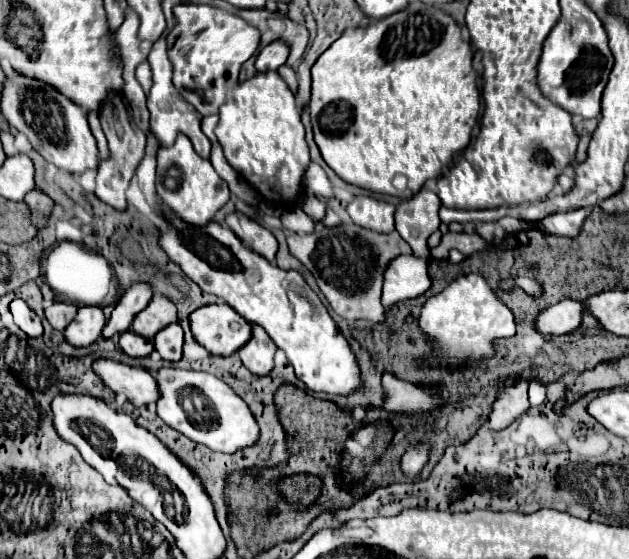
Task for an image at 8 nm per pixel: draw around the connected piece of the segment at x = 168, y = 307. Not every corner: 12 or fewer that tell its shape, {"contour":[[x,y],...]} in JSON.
{"contour":[[154,293],[134,321],[134,333],[154,339],[176,321],[176,305]]}

